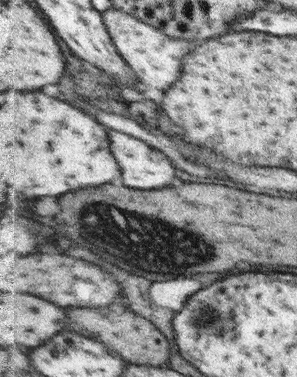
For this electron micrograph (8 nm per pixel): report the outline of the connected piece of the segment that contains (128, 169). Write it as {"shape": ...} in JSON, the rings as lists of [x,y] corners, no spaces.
{"shape":[[[109,129],[109,141],[111,153],[123,169],[123,183],[127,187],[157,189],[167,187],[173,181],[173,163],[161,151],[115,129]]]}

